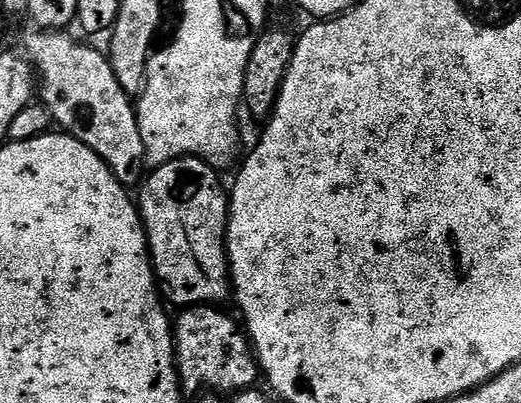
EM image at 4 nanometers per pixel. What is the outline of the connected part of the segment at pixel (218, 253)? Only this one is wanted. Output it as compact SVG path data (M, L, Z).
M177 158L153 167L141 183L142 195L137 195L136 205L150 245L150 263L158 280L158 293L171 307L222 304L231 297L230 261L226 255L230 200L218 174L207 159Z

